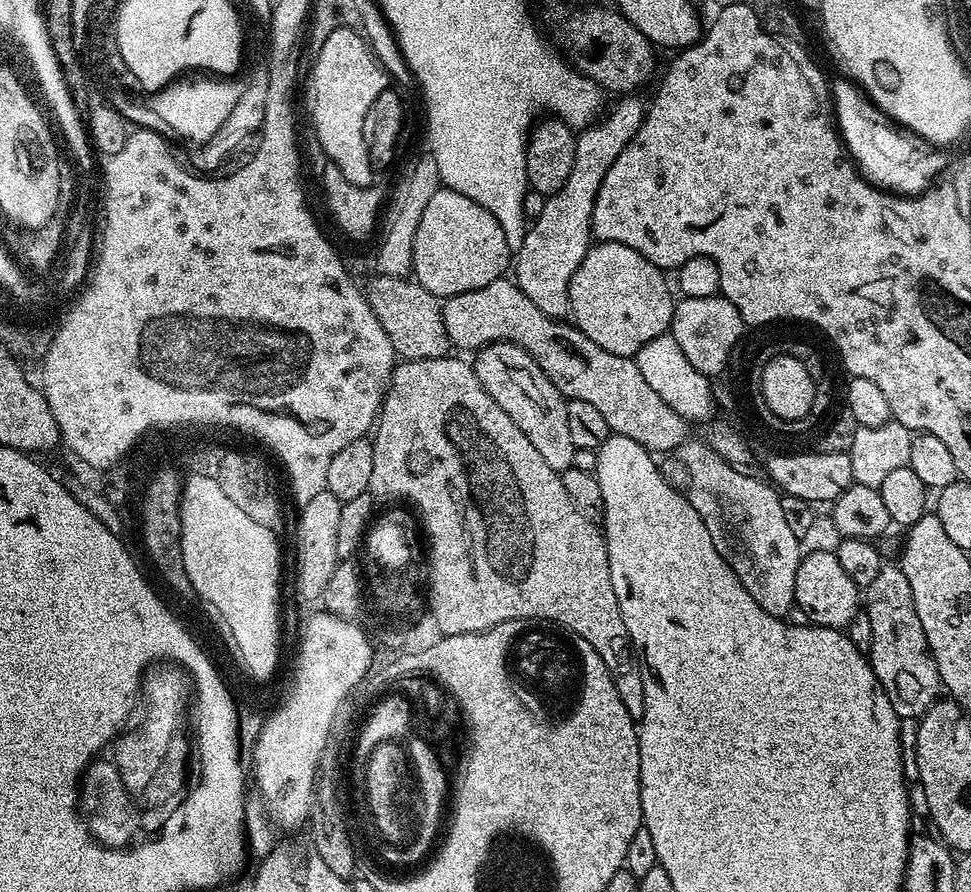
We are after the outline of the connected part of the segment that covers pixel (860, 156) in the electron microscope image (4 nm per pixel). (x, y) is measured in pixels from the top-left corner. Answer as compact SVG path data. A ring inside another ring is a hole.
M833 79L830 84L830 95L834 101L834 120L844 147L860 169L861 176L877 188L901 196L914 196L928 191L937 179L935 176L944 168L944 152L929 140L901 130L851 79L843 79Z

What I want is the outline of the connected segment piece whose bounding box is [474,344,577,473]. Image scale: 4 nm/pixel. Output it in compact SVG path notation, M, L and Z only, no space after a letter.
M486 344L475 356L478 382L482 382L486 394L490 394L490 398L494 398L494 402L498 402L510 418L514 418L514 426L530 438L534 450L542 454L546 466L558 473L573 467L577 448L574 438L570 438L570 426L566 422L568 400L557 390L554 382L542 374L538 362L534 362L534 358L530 358L530 354L526 354L526 350L517 344Z

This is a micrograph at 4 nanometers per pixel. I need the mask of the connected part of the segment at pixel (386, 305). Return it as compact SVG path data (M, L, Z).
M383 274L366 286L368 304L390 338L397 357L403 360L425 360L438 358L449 353L451 344L446 334L443 305L415 279Z

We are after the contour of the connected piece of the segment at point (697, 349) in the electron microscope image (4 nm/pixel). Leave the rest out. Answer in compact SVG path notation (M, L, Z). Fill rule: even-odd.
M722 295L710 298L690 298L689 296L675 301L676 309L672 315L670 335L678 346L682 346L682 354L686 354L686 362L694 366L704 376L715 378L723 373L728 366L728 360L737 351L736 343L740 335L746 331L744 320L738 314L734 302Z

